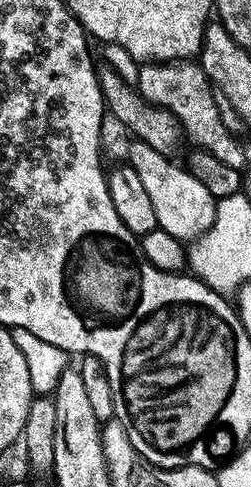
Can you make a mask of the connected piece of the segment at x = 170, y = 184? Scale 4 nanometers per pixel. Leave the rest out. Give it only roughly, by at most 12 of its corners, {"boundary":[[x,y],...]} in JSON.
{"boundary":[[134,140],[159,229],[192,243],[216,223],[218,198],[174,160]]}

